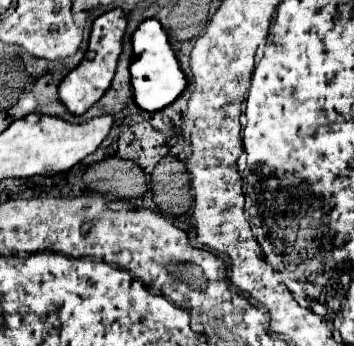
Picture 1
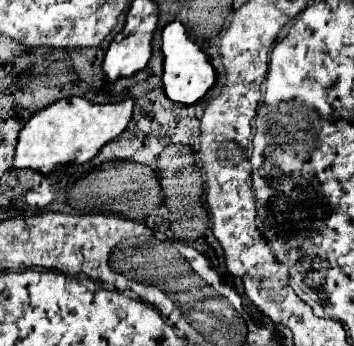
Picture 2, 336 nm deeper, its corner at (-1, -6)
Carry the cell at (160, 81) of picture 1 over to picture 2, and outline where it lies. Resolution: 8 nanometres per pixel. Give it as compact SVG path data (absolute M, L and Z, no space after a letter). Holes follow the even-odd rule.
M172 22L162 32L162 52L164 52L164 90L166 96L180 104L196 104L206 96L206 92L216 84L216 70L204 50L190 38L188 30L180 22Z

